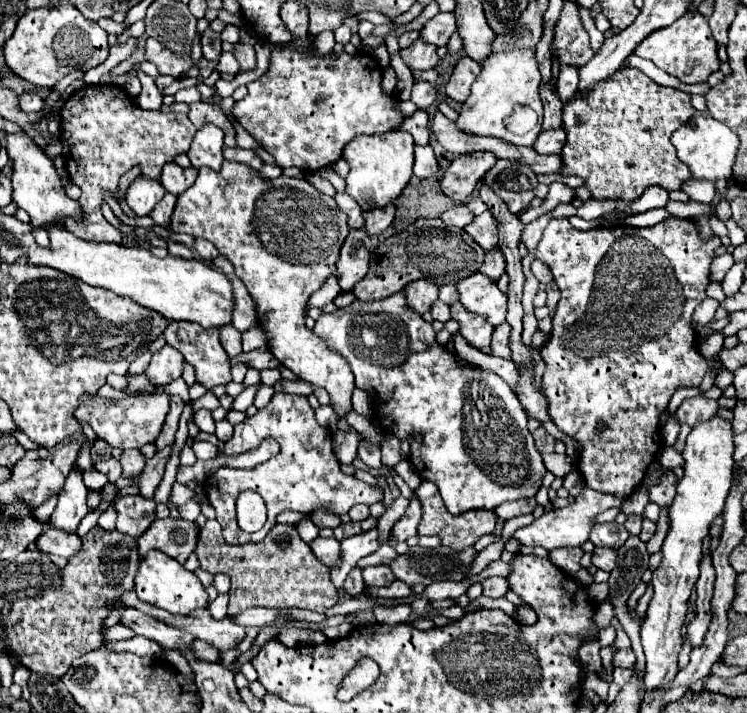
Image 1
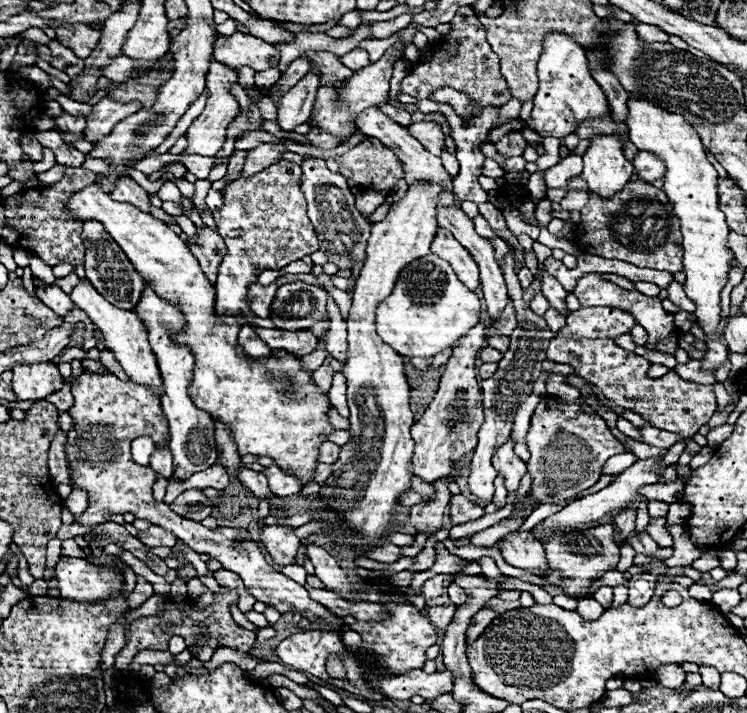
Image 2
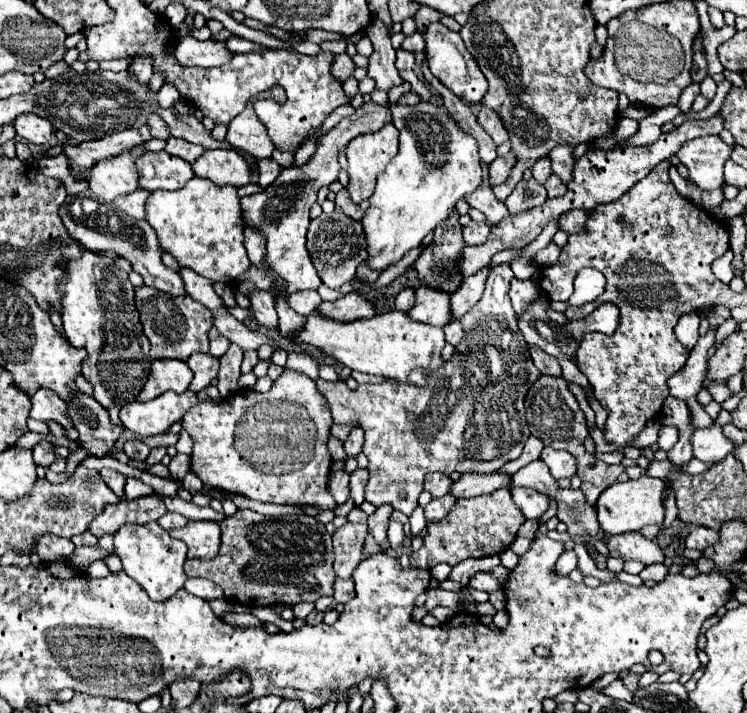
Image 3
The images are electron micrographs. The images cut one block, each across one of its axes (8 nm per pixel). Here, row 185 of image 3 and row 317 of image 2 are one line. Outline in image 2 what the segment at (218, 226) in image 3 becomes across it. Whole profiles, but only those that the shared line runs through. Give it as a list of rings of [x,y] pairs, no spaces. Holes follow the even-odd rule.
[[[92,182],[86,188],[72,194],[66,210],[80,222],[98,220],[106,228],[106,232],[120,244],[120,248],[130,258],[130,262],[134,264],[138,274],[156,290],[156,294],[164,296],[166,300],[172,300],[180,306],[182,314],[186,316],[186,326],[184,326],[184,332],[174,336],[174,340],[178,344],[190,346],[190,350],[196,358],[194,380],[190,384],[190,396],[198,408],[210,412],[216,420],[226,424],[232,440],[236,442],[238,454],[240,456],[244,456],[244,454],[270,456],[288,474],[292,472],[294,476],[298,476],[302,480],[302,484],[312,482],[312,470],[318,466],[318,462],[316,462],[318,446],[324,442],[324,434],[332,432],[334,428],[326,422],[326,412],[330,408],[328,396],[318,390],[310,372],[300,370],[298,356],[282,350],[280,358],[268,356],[268,358],[256,360],[256,362],[252,358],[248,358],[238,344],[240,328],[238,328],[236,320],[226,318],[224,322],[220,322],[214,316],[214,288],[210,286],[208,278],[204,276],[204,272],[198,266],[198,260],[186,248],[182,238],[170,226],[166,226],[162,220],[152,218],[150,214],[134,208],[132,204],[112,200],[110,194],[104,192],[104,188],[98,182]]]

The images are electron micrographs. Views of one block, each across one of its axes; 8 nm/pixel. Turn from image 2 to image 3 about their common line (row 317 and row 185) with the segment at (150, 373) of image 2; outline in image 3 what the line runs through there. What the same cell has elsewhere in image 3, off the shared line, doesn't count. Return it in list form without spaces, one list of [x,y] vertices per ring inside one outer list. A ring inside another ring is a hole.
[[[130,152],[100,160],[90,168],[88,188],[98,200],[112,202],[120,194],[134,192],[138,188],[138,170]]]

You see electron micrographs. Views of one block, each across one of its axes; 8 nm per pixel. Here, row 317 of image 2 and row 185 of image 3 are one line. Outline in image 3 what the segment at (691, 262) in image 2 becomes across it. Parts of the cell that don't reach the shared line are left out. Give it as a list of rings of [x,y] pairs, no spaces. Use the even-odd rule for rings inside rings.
[[[720,136],[688,140],[676,156],[688,168],[688,180],[700,190],[722,188],[724,162],[730,158],[730,146]]]

